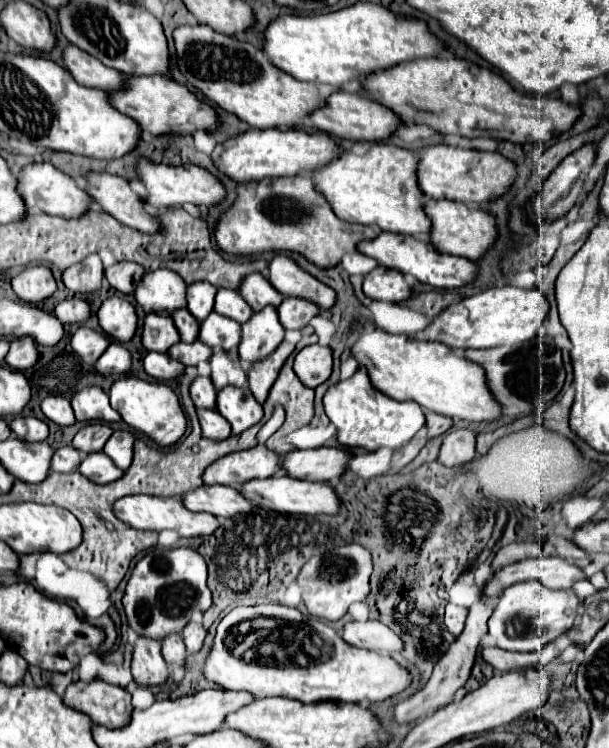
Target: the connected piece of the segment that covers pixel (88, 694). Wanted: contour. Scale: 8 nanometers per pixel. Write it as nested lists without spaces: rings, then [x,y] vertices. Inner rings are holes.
[[[102,680],[72,682],[62,700],[66,706],[88,714],[94,724],[122,728],[122,724],[130,722],[130,692]]]

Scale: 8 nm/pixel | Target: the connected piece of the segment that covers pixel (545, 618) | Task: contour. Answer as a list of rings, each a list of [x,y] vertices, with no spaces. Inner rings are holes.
[[[536,580],[518,582],[504,590],[498,600],[494,614],[488,620],[490,636],[496,640],[496,646],[502,650],[514,652],[532,652],[540,650],[560,634],[568,632],[576,620],[578,598],[566,590],[550,590]]]

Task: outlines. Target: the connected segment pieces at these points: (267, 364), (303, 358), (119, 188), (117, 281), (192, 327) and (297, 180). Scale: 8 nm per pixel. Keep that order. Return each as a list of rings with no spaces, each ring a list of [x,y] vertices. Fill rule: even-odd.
[[[284,340],[270,356],[258,360],[256,364],[252,364],[248,368],[248,386],[254,394],[254,398],[264,404],[266,396],[268,396],[268,390],[270,386],[274,384],[282,364],[286,362],[286,358],[294,352],[294,344],[290,344],[288,340]]]
[[[320,344],[302,348],[294,358],[294,372],[304,386],[320,386],[332,372],[332,350]]]
[[[88,172],[84,178],[88,182],[86,186],[88,196],[96,204],[100,204],[106,214],[140,232],[158,230],[158,220],[154,220],[154,216],[144,212],[142,198],[130,190],[124,178],[106,172]]]
[[[116,262],[114,266],[106,268],[106,278],[110,286],[120,290],[122,294],[132,294],[142,274],[144,274],[144,268],[134,262]]]
[[[186,308],[174,310],[172,312],[172,320],[174,320],[182,340],[194,342],[198,338],[198,320],[194,320],[194,316],[190,316],[190,312]]]
[[[306,172],[262,178],[260,182],[242,182],[236,186],[234,194],[234,204],[220,216],[214,228],[218,246],[230,254],[290,250],[304,254],[322,268],[332,268],[348,250],[356,250],[358,240],[374,238],[378,234],[378,228],[374,226],[350,224],[334,216],[326,200],[314,192],[312,176]]]

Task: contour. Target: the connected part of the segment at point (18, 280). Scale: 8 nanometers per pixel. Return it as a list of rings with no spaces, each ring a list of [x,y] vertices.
[[[32,264],[26,266],[18,276],[12,278],[12,290],[22,302],[42,302],[56,290],[56,280],[48,266]]]

